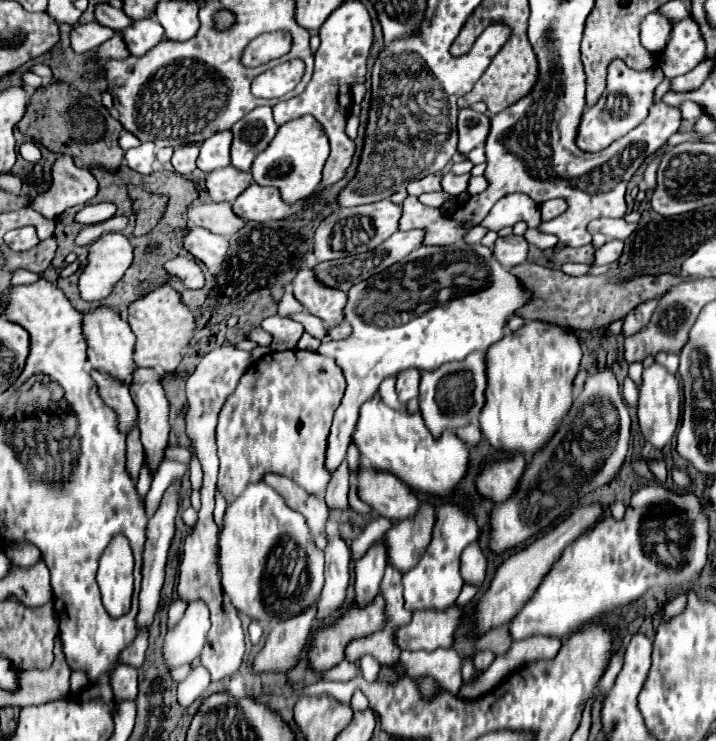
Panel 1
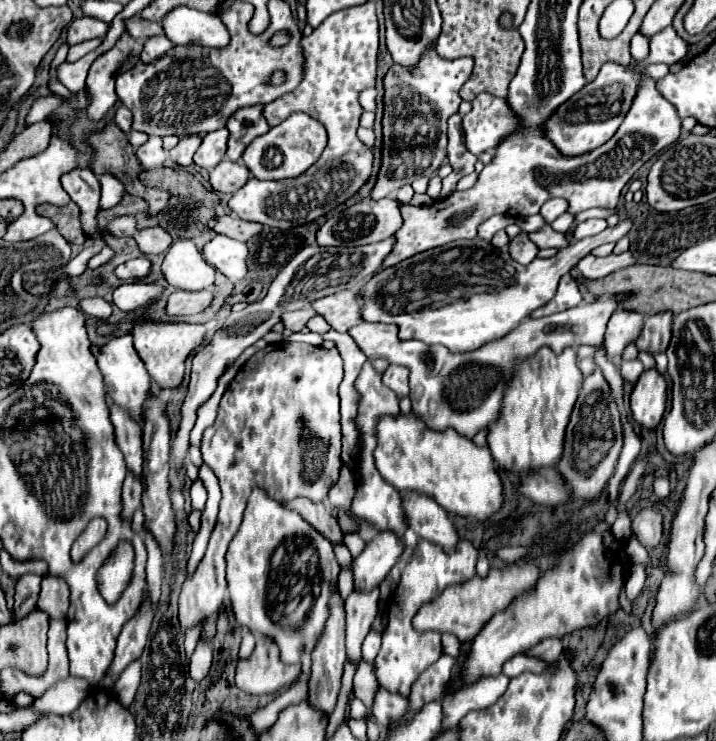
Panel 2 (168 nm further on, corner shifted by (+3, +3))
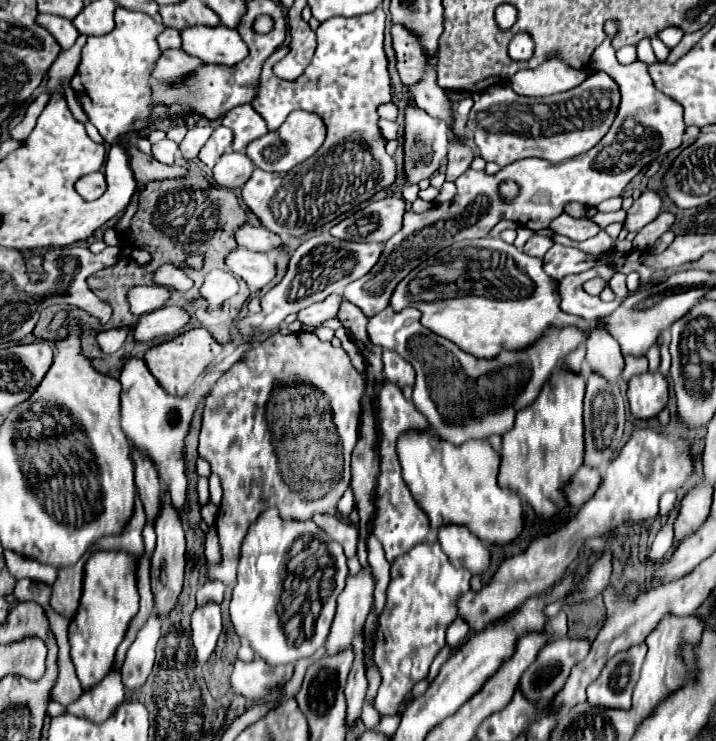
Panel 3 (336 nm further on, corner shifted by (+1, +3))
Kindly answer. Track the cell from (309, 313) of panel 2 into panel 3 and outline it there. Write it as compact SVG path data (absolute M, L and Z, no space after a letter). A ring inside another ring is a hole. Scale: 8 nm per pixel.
M331 294L327 300L323 300L323 302L319 302L319 304L311 304L309 308L303 308L303 312L297 314L297 320L299 320L303 326L313 326L313 328L317 328L321 322L337 316L341 300L343 300L341 296Z

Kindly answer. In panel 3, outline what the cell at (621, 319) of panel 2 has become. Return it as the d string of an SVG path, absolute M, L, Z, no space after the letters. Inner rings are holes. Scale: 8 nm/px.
M598 266L575 274L575 276L565 276L559 282L559 296L561 296L561 308L563 312L571 312L575 316L581 316L585 320L591 320L591 316L609 316L619 308L621 300L613 302L601 302L597 296L589 296L583 292L583 282L596 276L604 279L611 279L613 270L606 266Z

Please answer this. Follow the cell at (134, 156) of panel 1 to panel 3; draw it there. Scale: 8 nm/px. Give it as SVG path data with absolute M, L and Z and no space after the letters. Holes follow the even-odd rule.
M165 138L165 140L157 142L157 144L153 144L151 152L153 152L153 156L155 156L159 162L163 162L163 164L173 164L173 162L175 162L175 154L177 154L177 144Z

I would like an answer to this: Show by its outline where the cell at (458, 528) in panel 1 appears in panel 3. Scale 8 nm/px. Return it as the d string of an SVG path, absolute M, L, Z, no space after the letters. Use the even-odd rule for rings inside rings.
M437 542L417 544L391 564L387 602L375 636L375 664L383 676L373 704L377 712L395 714L411 688L427 676L433 658L445 646L447 626L457 618L455 600L469 590L469 580L471 572L455 568Z

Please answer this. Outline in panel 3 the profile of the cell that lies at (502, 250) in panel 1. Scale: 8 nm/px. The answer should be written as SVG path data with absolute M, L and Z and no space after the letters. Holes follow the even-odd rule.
M533 234L533 236L527 240L527 244L523 246L523 252L525 252L525 254L531 254L531 256L537 256L537 258L543 258L545 252L547 252L551 246L553 246L553 240L551 240L549 236L537 236L537 234Z

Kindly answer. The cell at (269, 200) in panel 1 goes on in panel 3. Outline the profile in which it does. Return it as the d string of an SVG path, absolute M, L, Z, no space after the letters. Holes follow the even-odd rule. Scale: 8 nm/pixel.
M375 8L375 12L363 16L353 16L351 20L337 16L321 22L321 26L317 28L315 56L305 68L303 76L299 76L297 80L277 80L277 76L273 74L273 66L281 60L281 50L287 50L287 46L279 48L263 64L263 82L257 90L257 100L251 106L261 114L261 118L265 118L269 130L271 126L281 126L287 114L293 110L309 110L313 114L319 114L327 126L327 140L323 142L323 146L309 160L295 166L289 174L275 174L255 168L253 176L245 182L241 190L243 202L267 230L279 236L303 236L305 232L335 220L343 212L353 210L363 200L371 198L395 180L395 160L385 152L385 140L381 138L377 128L377 106L391 100L387 58L383 52L383 34L385 12L381 8Z

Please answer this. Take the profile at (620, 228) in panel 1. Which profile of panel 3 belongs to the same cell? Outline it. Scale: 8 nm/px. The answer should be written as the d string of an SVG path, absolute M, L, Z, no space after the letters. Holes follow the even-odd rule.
M559 214L559 218L551 220L549 228L557 234L563 234L571 240L587 240L593 238L599 232L599 226L587 218L571 218L569 214Z

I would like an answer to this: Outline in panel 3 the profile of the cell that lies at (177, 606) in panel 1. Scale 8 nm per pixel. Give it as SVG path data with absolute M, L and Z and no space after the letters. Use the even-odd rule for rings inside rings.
M215 474L209 476L209 492L211 492L211 502L213 502L215 506L219 506L219 504L221 504L223 490L221 490L221 480L219 480Z

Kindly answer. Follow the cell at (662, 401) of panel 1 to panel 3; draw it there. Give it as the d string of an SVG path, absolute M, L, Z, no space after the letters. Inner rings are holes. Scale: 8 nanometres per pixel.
M645 372L629 380L631 414L639 420L655 418L667 406L667 380L661 372Z

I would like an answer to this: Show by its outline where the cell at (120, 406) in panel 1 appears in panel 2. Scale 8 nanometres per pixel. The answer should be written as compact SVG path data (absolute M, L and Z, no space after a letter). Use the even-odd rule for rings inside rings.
M111 404L111 420L115 426L115 440L117 446L121 448L121 452L125 454L125 462L129 472L141 480L143 476L143 440L141 440L141 426L133 424L133 420L129 420L129 416L125 416L125 412L117 412L117 408L113 408Z

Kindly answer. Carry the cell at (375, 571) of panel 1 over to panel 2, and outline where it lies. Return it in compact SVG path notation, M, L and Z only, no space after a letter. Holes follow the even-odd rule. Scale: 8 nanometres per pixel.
M351 592L345 602L347 614L347 658L353 664L361 662L361 644L371 630L371 624L377 616L379 592L359 594Z

